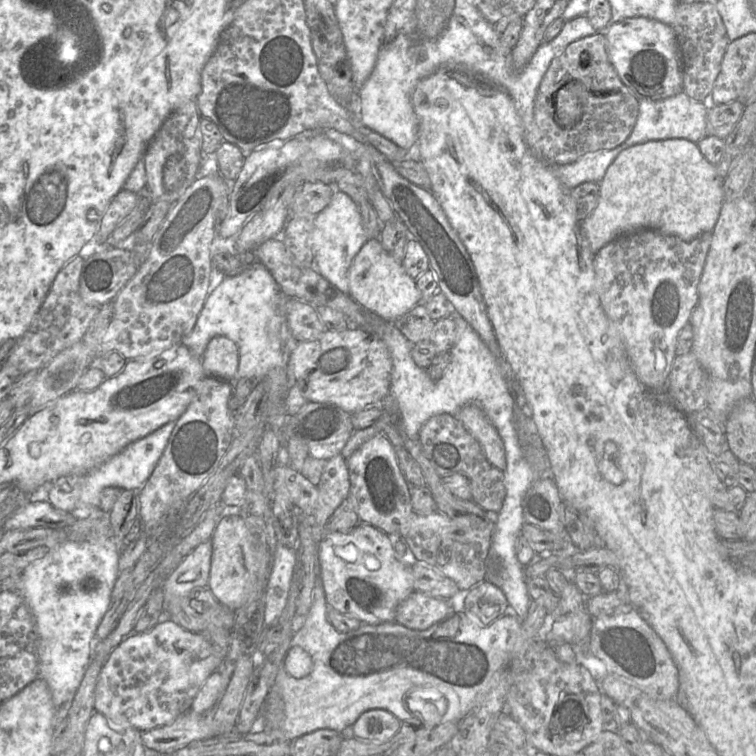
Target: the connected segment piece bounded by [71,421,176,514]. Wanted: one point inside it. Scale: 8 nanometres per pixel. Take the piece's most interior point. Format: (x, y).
(129, 469)

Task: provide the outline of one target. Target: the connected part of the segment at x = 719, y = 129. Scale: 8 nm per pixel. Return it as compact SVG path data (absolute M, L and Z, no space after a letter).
M739 101L710 105L706 116L706 135L725 139L741 118L745 107Z

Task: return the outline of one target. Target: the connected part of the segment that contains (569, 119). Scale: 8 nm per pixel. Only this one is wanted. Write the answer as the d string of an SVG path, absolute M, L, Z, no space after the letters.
M569 81L555 97L555 121L562 127L574 126L581 119L588 91L580 81Z

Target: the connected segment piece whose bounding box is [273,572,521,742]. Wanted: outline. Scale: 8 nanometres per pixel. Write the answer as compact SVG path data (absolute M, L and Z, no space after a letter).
M317 572L310 609L293 633L289 644L289 649L302 647L311 656L313 667L306 676L295 678L288 673L285 658L282 660L273 684L284 703L285 717L279 730L291 742L319 729L331 729L347 736L358 717L375 708L389 711L401 722L417 719L406 707L405 694L418 686L432 687L445 697L445 713L439 724L459 722L497 683L498 675L511 659L511 652L520 633L521 620L513 613L505 613L490 625L479 628L468 621L464 612L451 613L426 630L409 629L392 621L377 625L362 624L354 631L339 632L328 620L325 593Z

